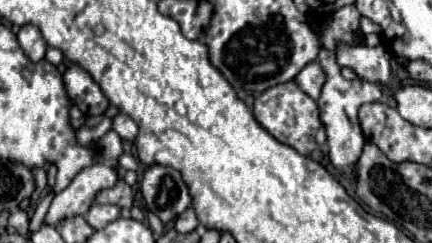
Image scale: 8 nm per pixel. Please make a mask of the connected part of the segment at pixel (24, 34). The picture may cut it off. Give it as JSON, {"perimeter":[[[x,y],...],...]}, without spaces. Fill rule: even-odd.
{"perimeter":[[[23,25],[21,31],[17,33],[17,39],[19,39],[21,49],[25,51],[25,55],[29,55],[29,59],[33,59],[33,63],[37,63],[45,57],[47,43],[35,25]]]}

